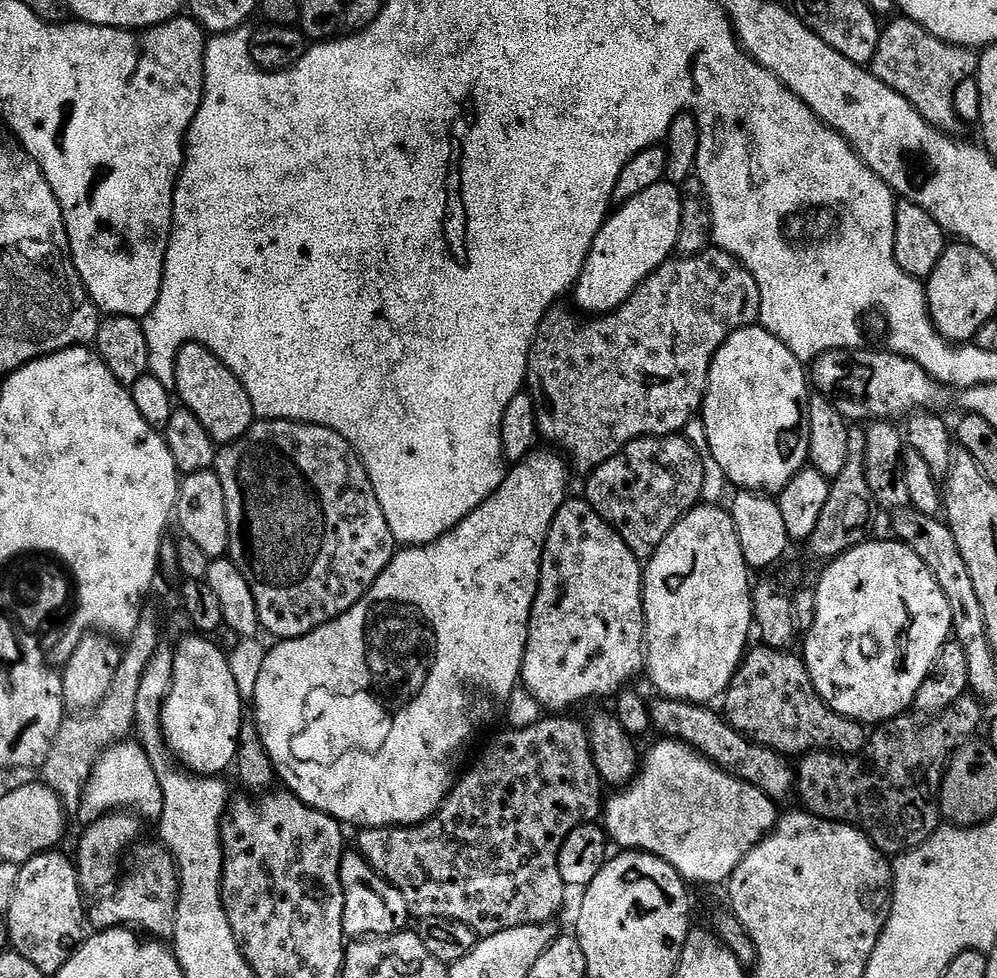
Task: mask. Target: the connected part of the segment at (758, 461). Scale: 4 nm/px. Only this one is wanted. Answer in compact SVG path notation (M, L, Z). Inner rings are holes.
M759 326L750 328L740 328L736 332L731 332L724 340L723 346L714 354L710 374L708 375L708 385L704 391L704 402L702 405L702 419L706 426L706 438L710 442L710 454L718 466L722 466L724 477L729 485L740 490L747 490L757 494L779 494L780 491L794 478L801 468L808 464L808 402L810 399L810 376L805 365L774 334L770 334L766 329Z

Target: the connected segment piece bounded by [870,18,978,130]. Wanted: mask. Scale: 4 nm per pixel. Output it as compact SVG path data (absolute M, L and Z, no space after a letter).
M899 19L881 31L878 50L870 65L871 71L883 84L902 94L902 98L906 98L906 102L910 102L914 110L922 114L926 123L941 130L951 129L951 124L957 123L954 90L958 90L962 82L975 77L977 53L971 48L934 38L912 20Z

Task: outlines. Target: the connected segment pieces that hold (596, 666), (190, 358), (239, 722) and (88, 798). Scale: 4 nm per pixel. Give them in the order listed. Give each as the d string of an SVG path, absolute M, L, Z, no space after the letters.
M569 498L564 501L558 510L554 522L548 531L544 543L544 553L540 559L540 585L536 591L536 601L532 607L532 617L528 623L528 641L524 665L520 671L523 687L528 687L528 692L540 704L545 704L552 710L564 710L571 704L580 704L583 700L592 700L595 696L615 697L625 687L624 684L636 671L644 668L644 578L642 575L641 561L626 546L626 542L605 520L588 505L587 499Z
M185 344L176 355L175 391L185 409L193 412L202 422L202 426L210 434L217 445L227 446L241 440L249 432L254 423L252 403L238 378L208 348L200 344Z
M196 638L200 640L184 640L180 644L180 649L177 647L174 652L174 678L172 679L172 689L170 694L166 698L164 703L164 709L162 710L162 726L164 727L164 740L168 744L168 748L172 751L173 756L187 771L197 776L211 776L213 778L219 777L220 772L224 772L233 767L236 763L236 751L240 745L240 728L246 722L246 716L244 716L244 704L246 704L245 697L241 696L238 690L238 684L234 682L234 674L230 670L228 665L228 656L225 653L220 653L214 645L211 644L211 639L208 638Z
M136 742L115 744L100 756L100 761L96 763L84 787L78 819L81 825L87 826L121 810L135 814L144 822L159 821L162 814L162 786L158 782L158 774L154 774L150 758L146 758L144 749Z

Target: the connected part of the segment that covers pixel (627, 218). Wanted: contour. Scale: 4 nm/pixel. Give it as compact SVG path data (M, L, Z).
M661 182L650 186L650 190L642 190L634 198L623 201L620 208L611 213L604 221L594 242L590 246L590 254L586 258L584 268L580 271L580 279L574 285L576 304L588 314L607 314L621 308L636 292L640 285L650 274L667 264L673 253L676 252L678 242L678 226L682 222L682 206L680 205L682 192L677 185Z

